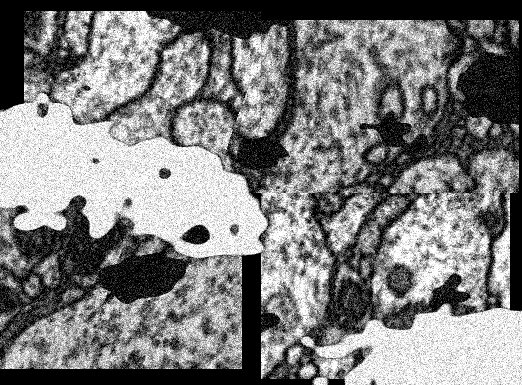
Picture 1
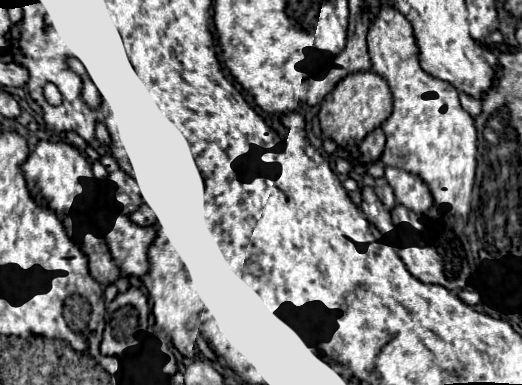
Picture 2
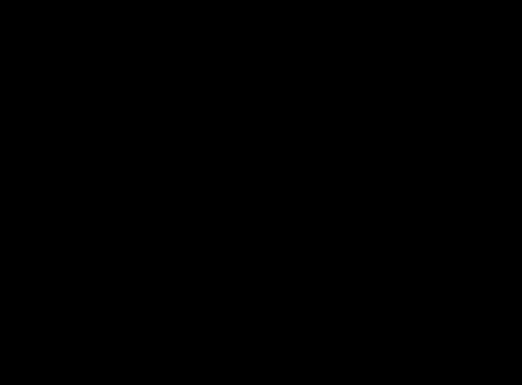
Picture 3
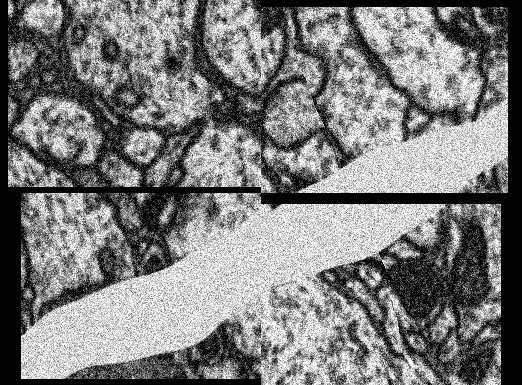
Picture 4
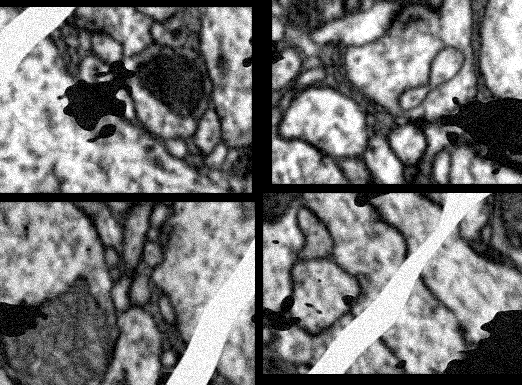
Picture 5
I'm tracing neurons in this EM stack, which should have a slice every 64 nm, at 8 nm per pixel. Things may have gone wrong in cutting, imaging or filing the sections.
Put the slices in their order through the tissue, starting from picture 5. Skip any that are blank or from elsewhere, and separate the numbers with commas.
5, 4, 1, 2

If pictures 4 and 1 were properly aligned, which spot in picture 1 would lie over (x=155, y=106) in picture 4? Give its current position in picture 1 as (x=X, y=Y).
(x=344, y=166)

